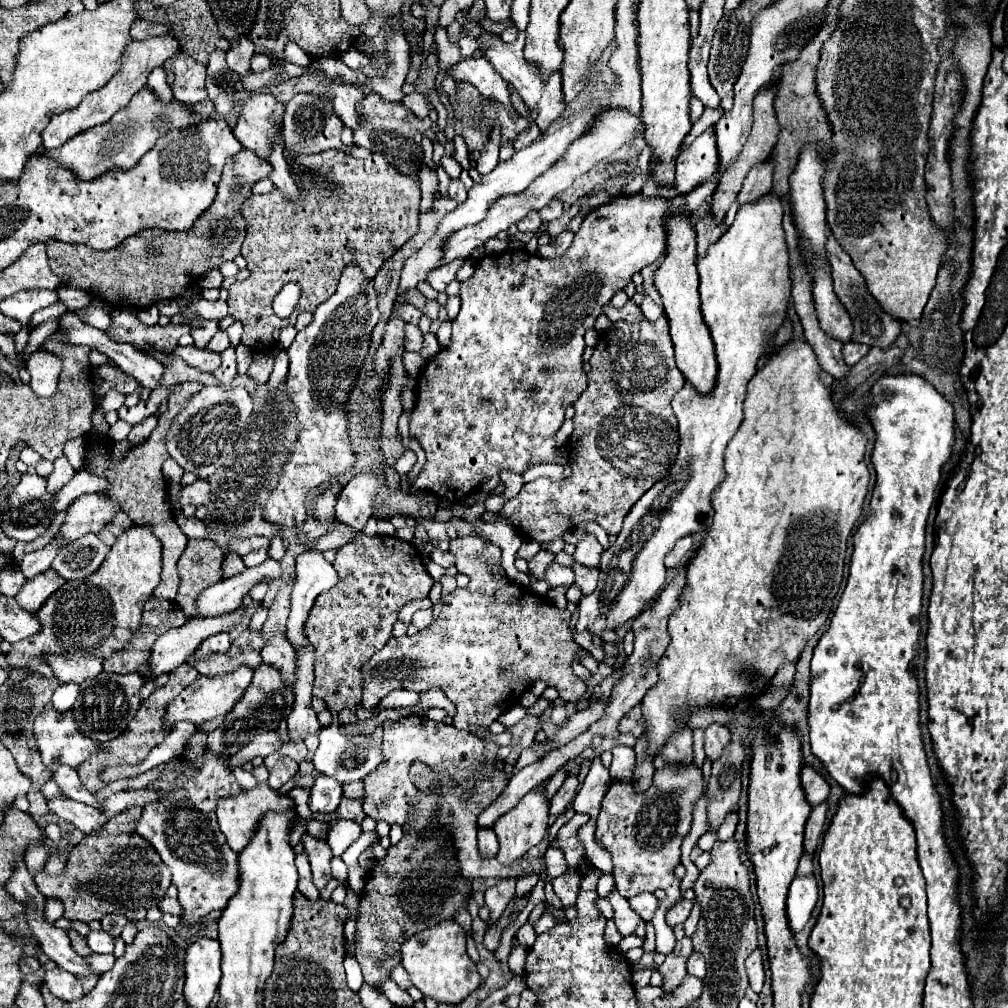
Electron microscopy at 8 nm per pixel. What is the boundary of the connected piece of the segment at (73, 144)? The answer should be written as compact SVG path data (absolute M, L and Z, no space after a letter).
M142 88L136 96L132 96L130 104L126 108L122 108L120 112L116 112L106 124L80 132L80 136L74 136L60 148L56 148L52 152L44 152L44 154L48 154L50 158L54 158L54 160L62 162L64 166L68 166L70 170L74 170L80 180L94 180L112 168L124 168L124 170L134 168L136 162L148 150L154 148L154 144L160 136L164 136L166 132L170 132L174 128L190 128L190 126L198 124L200 120L202 118L198 114L190 112L186 104L182 104L174 98L170 102L164 102L150 88Z

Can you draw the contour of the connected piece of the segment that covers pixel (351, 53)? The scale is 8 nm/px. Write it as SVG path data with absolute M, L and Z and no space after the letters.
M352 46L348 52L344 52L340 60L342 60L348 68L352 68L352 70L360 70L360 68L364 68L364 66L370 64L370 58L364 56L362 52L356 52L354 46Z

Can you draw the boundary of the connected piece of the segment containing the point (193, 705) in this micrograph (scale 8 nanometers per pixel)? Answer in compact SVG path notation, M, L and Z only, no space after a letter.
M240 666L236 672L228 676L216 676L216 678L206 678L198 676L196 682L192 682L188 688L184 688L174 700L168 702L166 714L164 714L164 726L172 726L178 720L188 720L192 724L202 724L208 722L216 716L224 716L232 710L232 704L244 694L244 688L252 682L252 670L246 666Z

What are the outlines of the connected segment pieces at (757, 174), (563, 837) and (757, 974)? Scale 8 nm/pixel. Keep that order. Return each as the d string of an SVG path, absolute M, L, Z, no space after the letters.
M770 160L762 162L762 164L756 164L744 180L744 186L738 194L738 204L744 206L744 204L756 202L758 198L766 196L772 188L772 172L774 172L774 168L772 168Z
M574 814L572 820L568 824L564 824L558 832L558 844L560 850L564 852L566 864L570 870L576 868L576 864L580 862L580 858L584 856L584 844L578 840L578 830L590 820L588 814Z
M756 948L748 956L746 970L748 970L748 978L750 978L750 988L760 994L762 984L764 984L764 966L762 966L762 952L760 952L760 948Z

